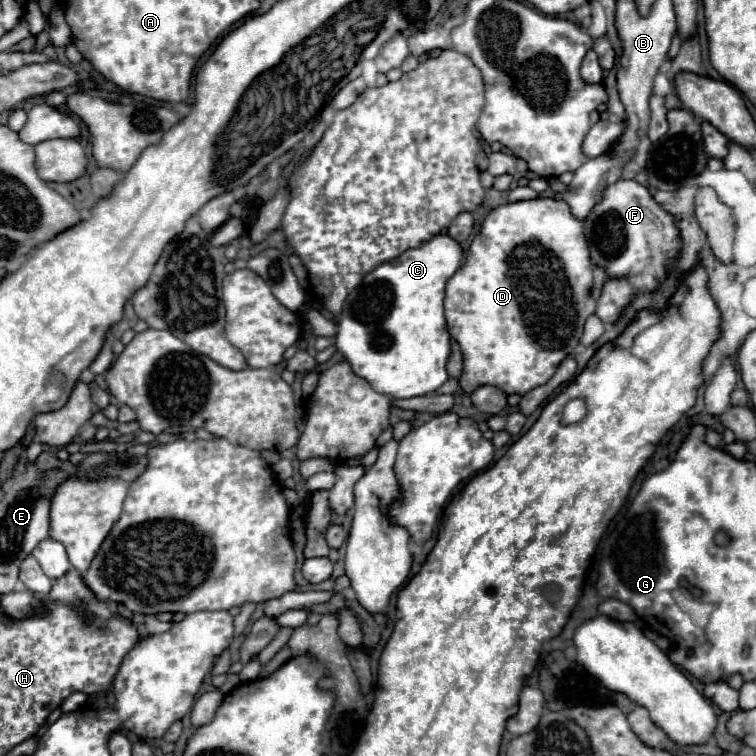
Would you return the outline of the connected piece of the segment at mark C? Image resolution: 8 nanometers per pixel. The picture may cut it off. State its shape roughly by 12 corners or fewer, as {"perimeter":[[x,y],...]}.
{"perimeter":[[437,234],[347,296],[335,348],[391,398],[447,380]]}

